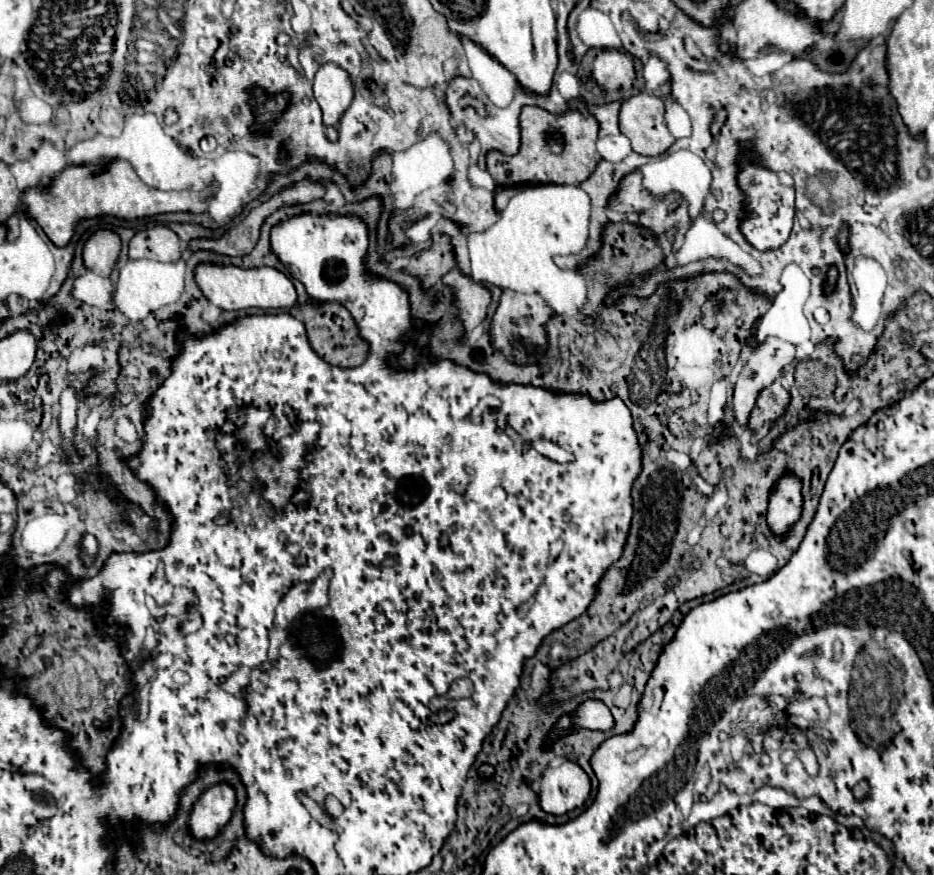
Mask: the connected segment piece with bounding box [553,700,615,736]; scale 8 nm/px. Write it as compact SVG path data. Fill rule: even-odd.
M587 700L577 708L573 718L561 718L559 724L557 724L557 730L553 734L557 736L557 734L561 734L561 730L571 728L571 726L589 728L589 730L603 730L605 732L605 730L611 730L615 726L615 720L613 720L609 708L603 702Z

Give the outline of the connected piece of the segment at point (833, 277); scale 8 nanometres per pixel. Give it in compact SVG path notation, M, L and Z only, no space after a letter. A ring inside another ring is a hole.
M831 264L829 270L827 270L827 274L825 274L825 280L823 280L823 292L825 292L825 294L831 294L831 292L835 290L835 286L837 286L837 278L839 278L837 266Z

